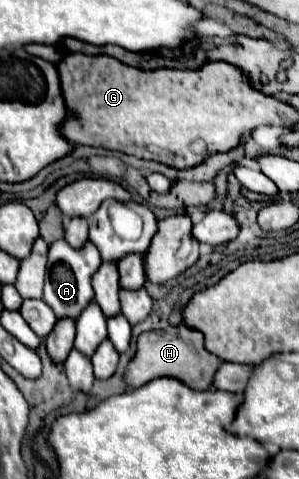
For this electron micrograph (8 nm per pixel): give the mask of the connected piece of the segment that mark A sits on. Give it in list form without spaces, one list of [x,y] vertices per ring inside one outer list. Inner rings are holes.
[[[65,239],[53,241],[49,245],[47,253],[47,277],[45,277],[45,293],[43,301],[55,311],[59,319],[63,317],[73,317],[77,319],[83,307],[93,299],[93,287],[91,287],[91,277],[101,265],[101,255],[97,247],[87,241],[81,249],[73,249]]]

